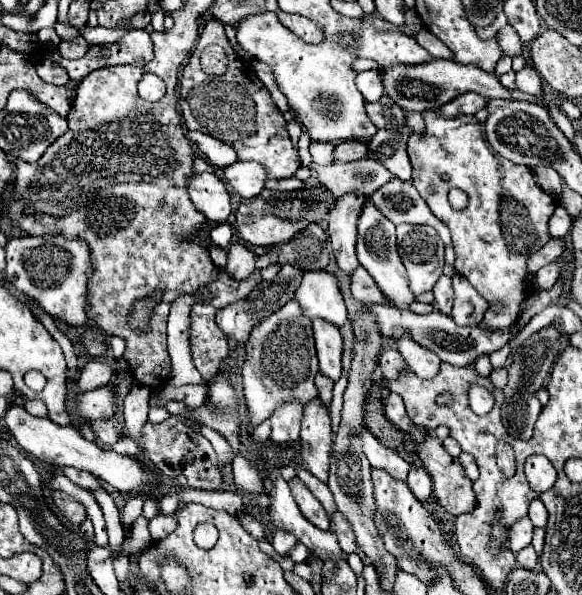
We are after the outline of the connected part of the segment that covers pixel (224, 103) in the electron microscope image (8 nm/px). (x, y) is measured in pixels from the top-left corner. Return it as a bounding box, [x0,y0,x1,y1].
[179,20,301,180]

